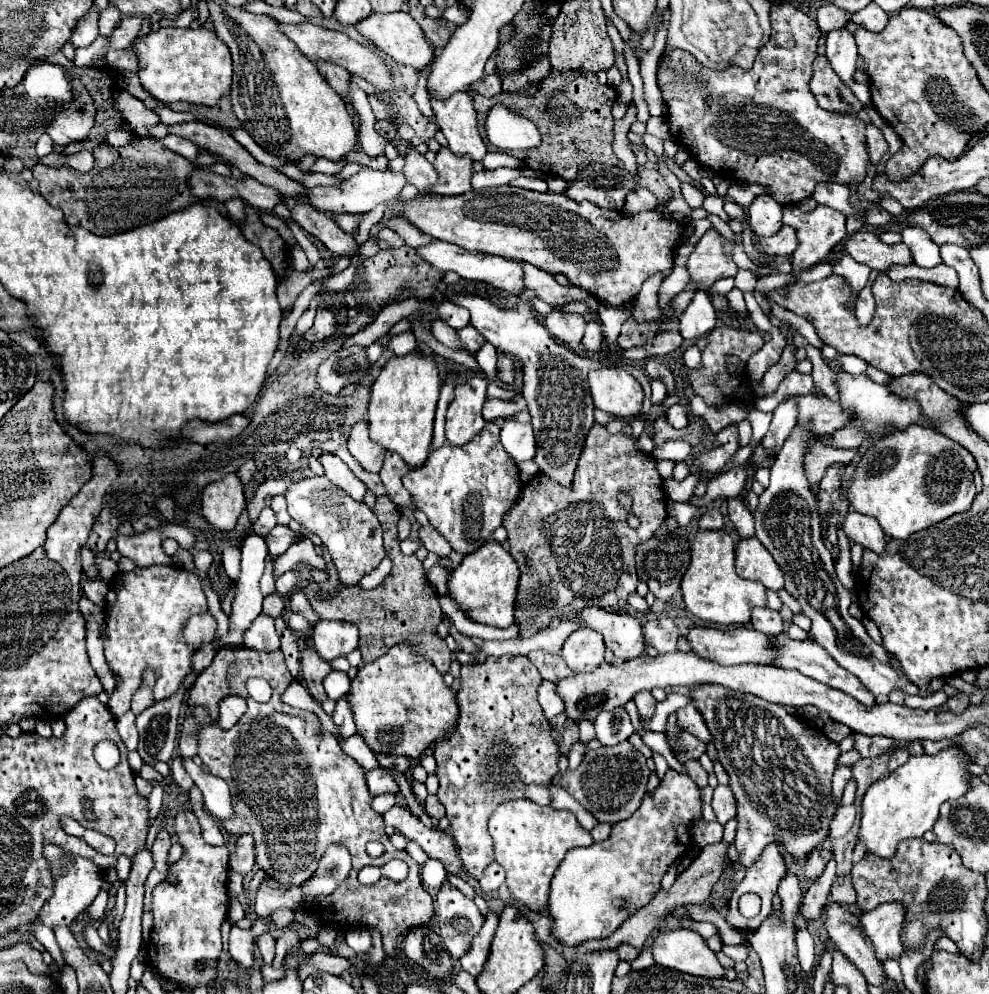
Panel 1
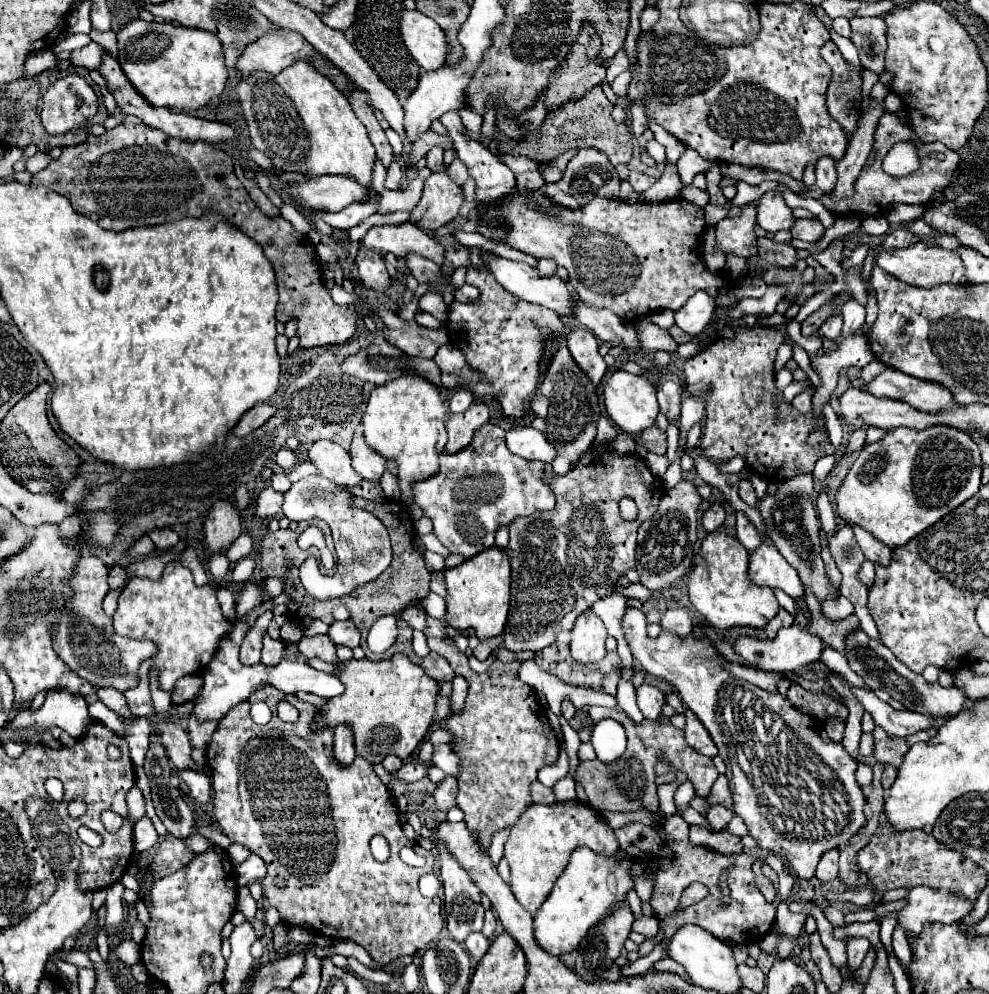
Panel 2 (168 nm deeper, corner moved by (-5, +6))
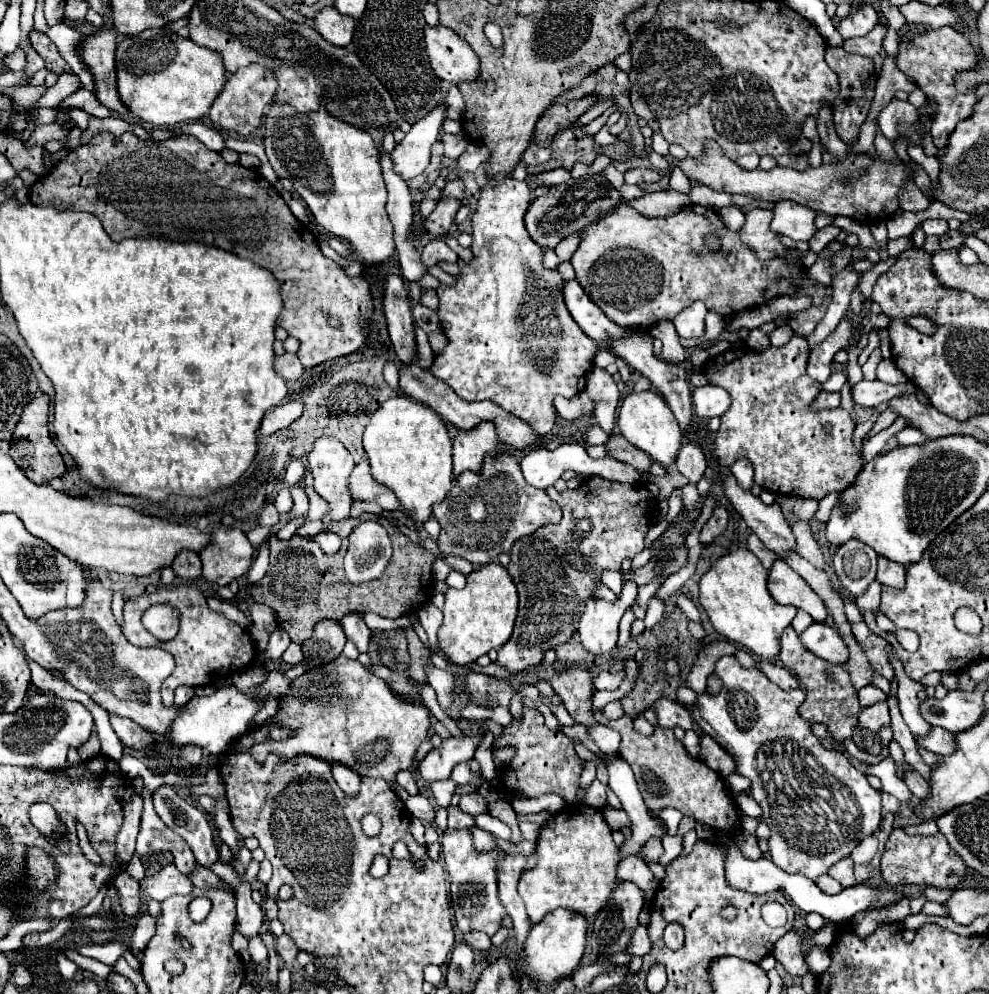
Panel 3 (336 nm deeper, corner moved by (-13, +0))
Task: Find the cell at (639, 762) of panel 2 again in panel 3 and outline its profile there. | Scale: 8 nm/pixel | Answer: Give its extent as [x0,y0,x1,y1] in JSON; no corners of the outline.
[595,711,739,831]

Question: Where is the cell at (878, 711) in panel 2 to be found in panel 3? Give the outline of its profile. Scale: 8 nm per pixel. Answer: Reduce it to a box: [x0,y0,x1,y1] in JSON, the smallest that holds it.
[915,727,955,755]

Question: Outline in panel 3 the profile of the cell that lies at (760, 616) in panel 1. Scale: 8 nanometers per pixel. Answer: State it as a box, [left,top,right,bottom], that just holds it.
[779,625,861,743]

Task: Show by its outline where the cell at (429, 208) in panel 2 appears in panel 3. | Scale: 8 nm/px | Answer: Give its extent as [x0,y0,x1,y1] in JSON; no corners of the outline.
[425,197,461,235]

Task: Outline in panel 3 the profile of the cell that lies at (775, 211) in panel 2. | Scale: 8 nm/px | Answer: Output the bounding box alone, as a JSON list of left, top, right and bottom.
[771,201,815,241]

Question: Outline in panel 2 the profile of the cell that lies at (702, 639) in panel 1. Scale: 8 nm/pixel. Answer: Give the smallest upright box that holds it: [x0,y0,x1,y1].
[735,623,823,671]

